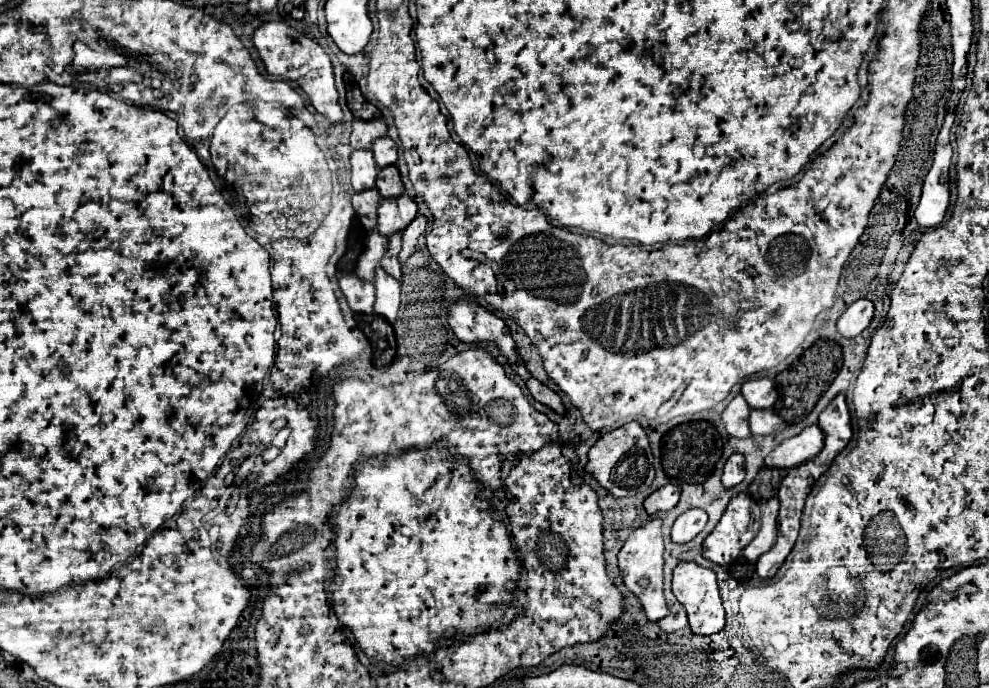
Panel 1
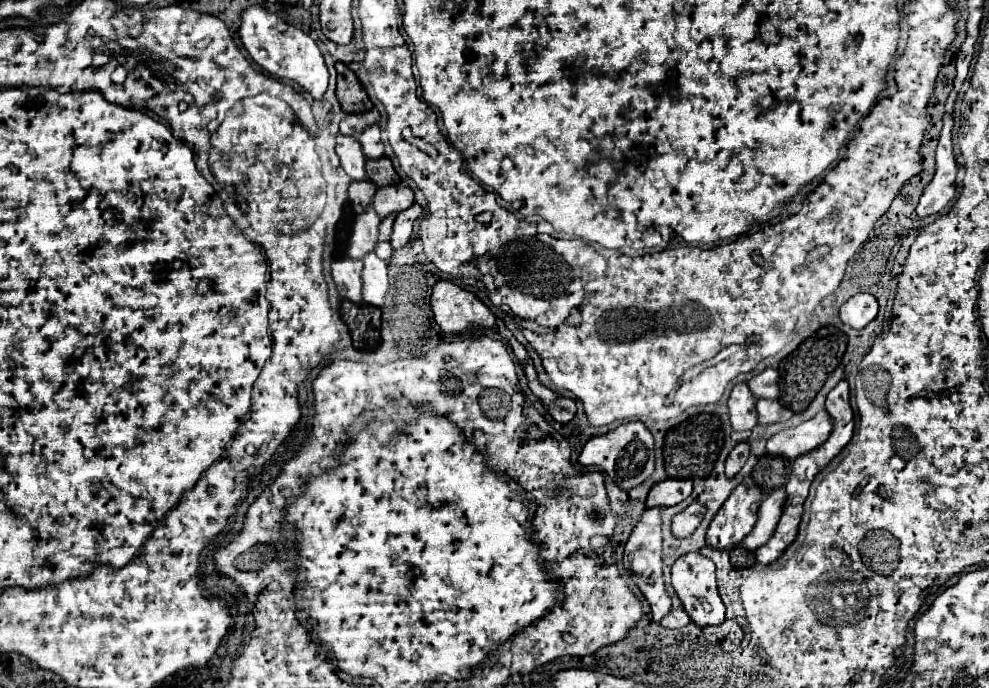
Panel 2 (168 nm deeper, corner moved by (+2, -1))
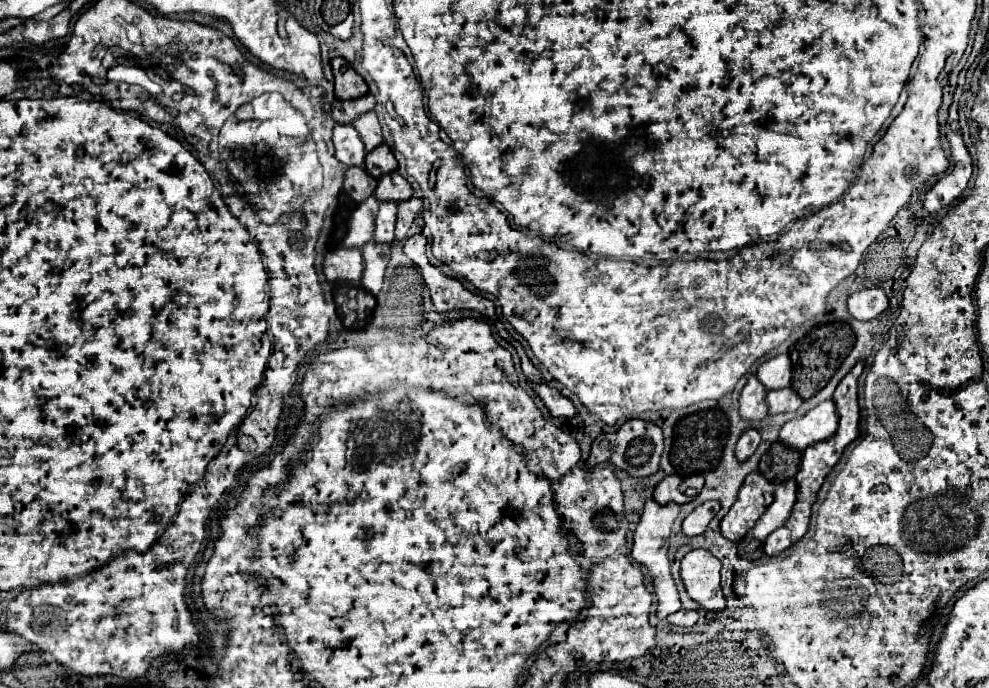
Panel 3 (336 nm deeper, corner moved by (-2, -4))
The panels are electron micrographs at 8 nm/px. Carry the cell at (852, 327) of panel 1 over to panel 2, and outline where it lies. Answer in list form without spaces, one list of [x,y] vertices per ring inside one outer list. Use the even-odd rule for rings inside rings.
[[[857,293],[841,307],[841,321],[853,329],[863,329],[869,325],[879,311],[879,303],[869,293]]]

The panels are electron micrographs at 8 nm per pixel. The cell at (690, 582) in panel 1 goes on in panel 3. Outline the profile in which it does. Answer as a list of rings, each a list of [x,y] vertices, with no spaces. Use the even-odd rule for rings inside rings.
[[[691,550],[681,560],[681,580],[689,596],[707,612],[725,610],[725,596],[719,586],[721,562],[707,550]]]

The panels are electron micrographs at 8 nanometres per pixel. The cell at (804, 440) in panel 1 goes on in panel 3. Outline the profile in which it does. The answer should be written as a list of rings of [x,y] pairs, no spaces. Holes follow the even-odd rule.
[[[825,400],[805,416],[787,422],[781,428],[779,440],[803,452],[811,444],[829,440],[829,436],[835,434],[837,426],[839,426],[839,414],[835,410],[835,404],[833,400]]]

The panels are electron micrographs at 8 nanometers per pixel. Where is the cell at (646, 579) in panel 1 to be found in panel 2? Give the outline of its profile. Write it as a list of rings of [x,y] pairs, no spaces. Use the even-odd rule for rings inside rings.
[[[661,507],[645,509],[645,513],[641,515],[639,523],[635,525],[635,529],[625,545],[625,553],[623,553],[623,565],[625,565],[625,569],[629,569],[635,575],[635,583],[647,597],[647,601],[651,605],[653,621],[661,621],[671,609],[671,597],[667,595],[663,571],[661,571],[661,511],[663,511]],[[659,591],[665,591],[665,595],[659,597]]]

